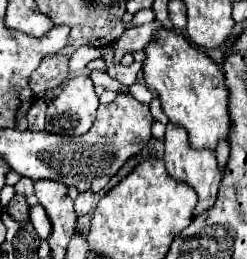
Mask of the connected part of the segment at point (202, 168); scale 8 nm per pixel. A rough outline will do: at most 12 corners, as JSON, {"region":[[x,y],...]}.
{"region":[[166,126],[166,170],[198,194],[194,216],[216,202],[222,174],[212,150],[194,150]]}

